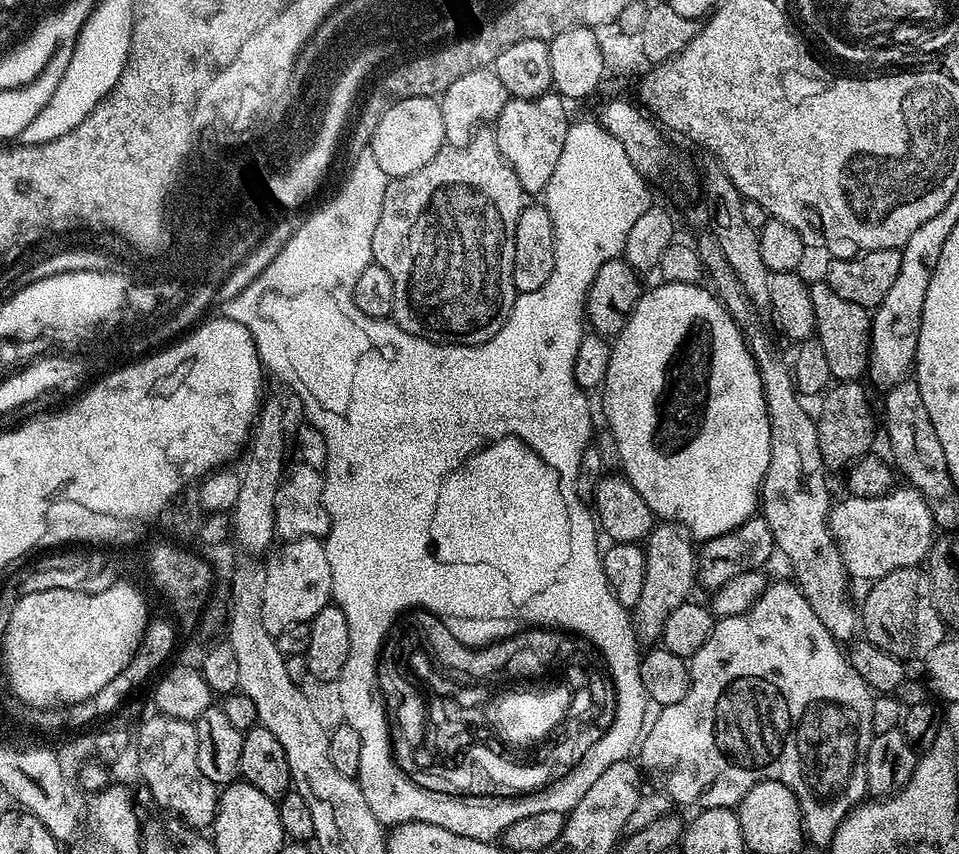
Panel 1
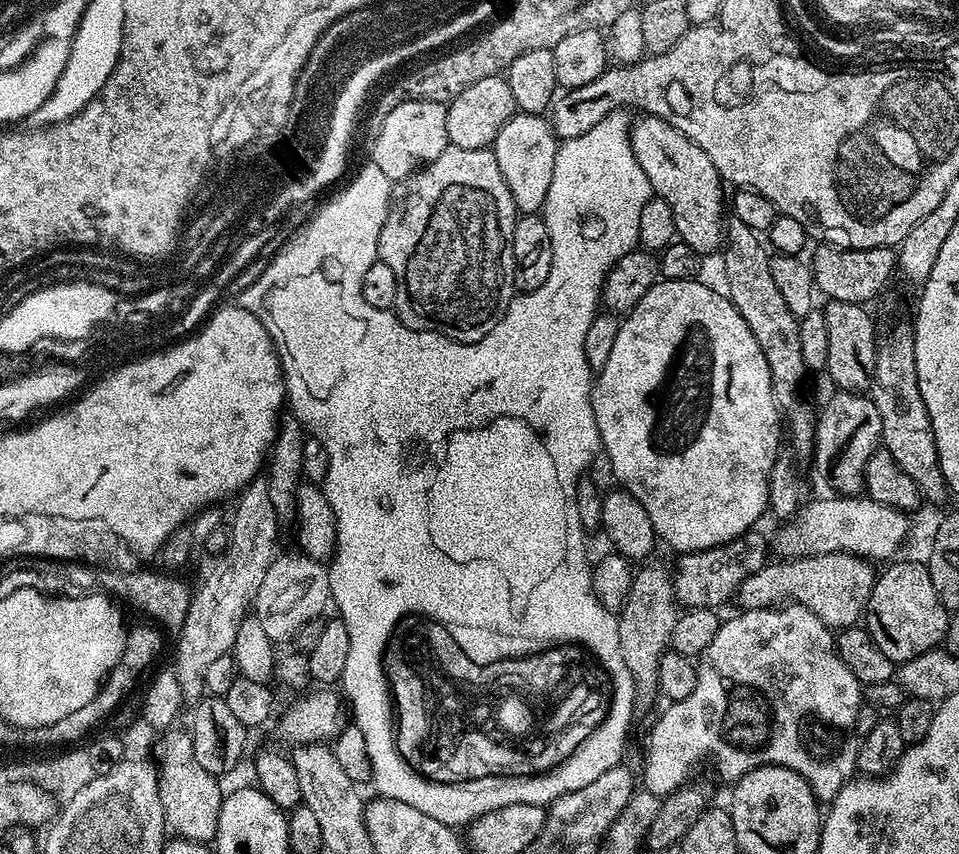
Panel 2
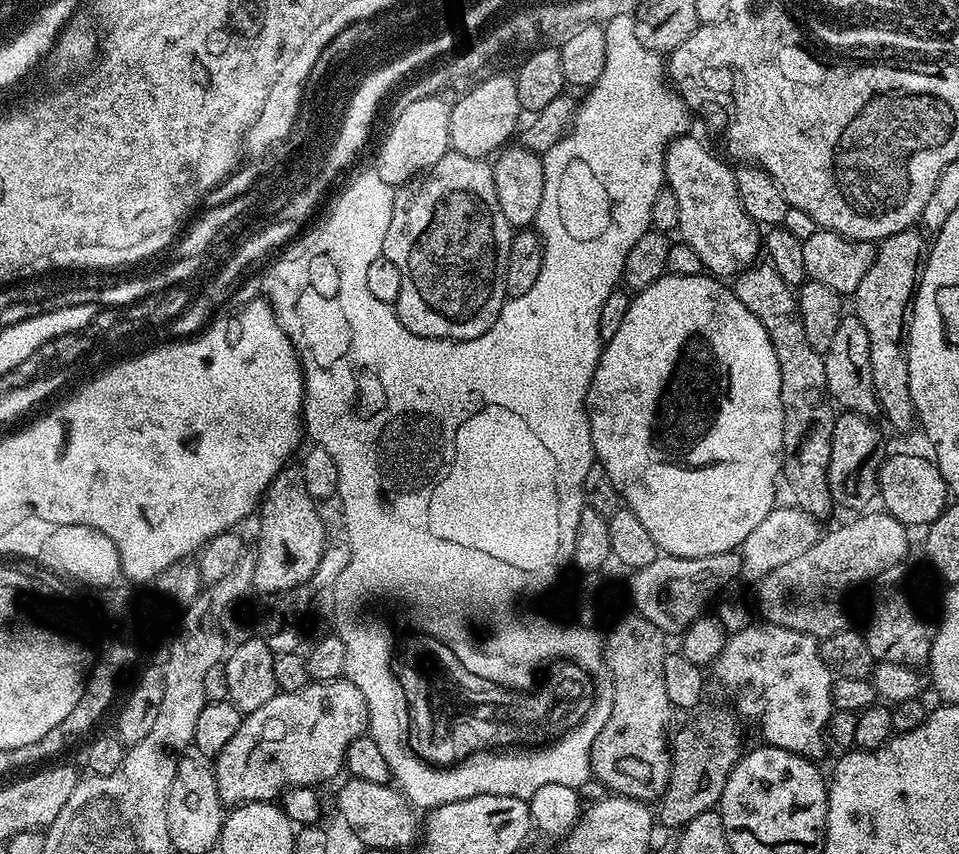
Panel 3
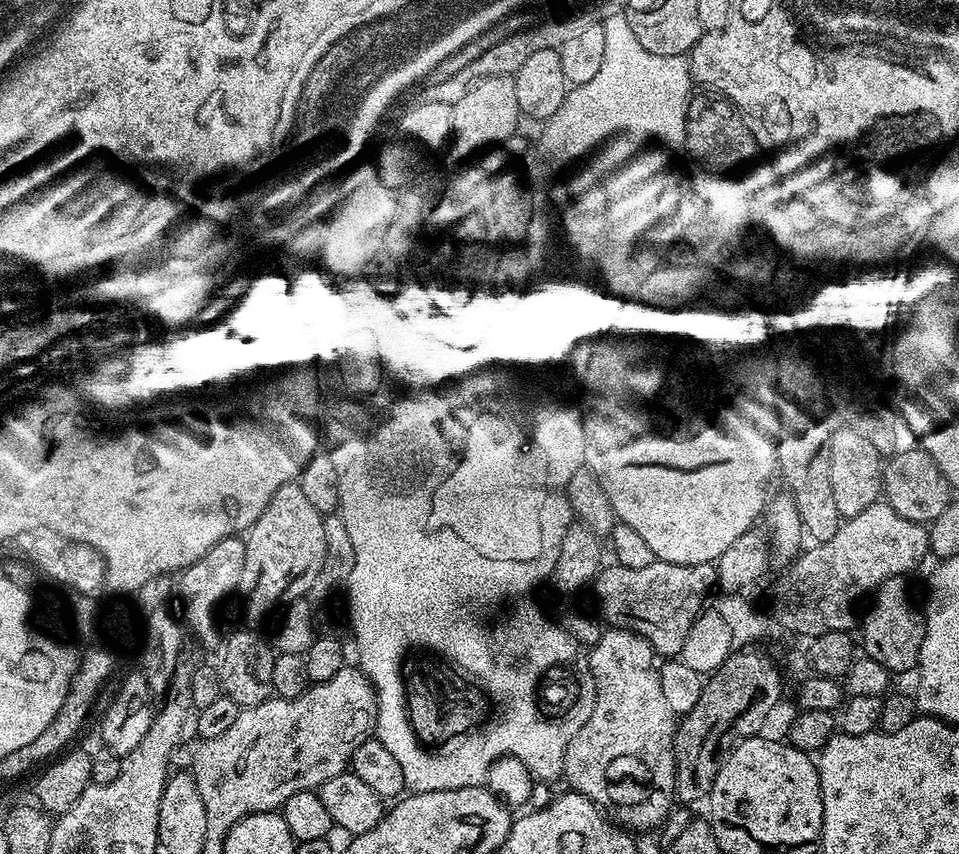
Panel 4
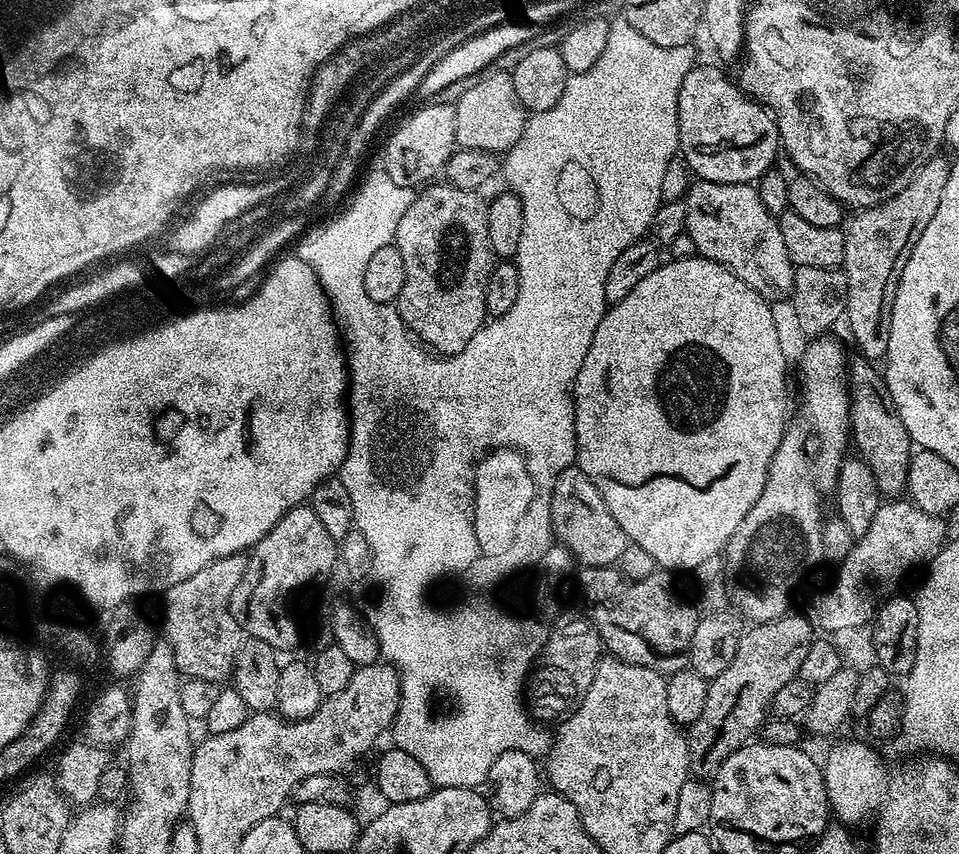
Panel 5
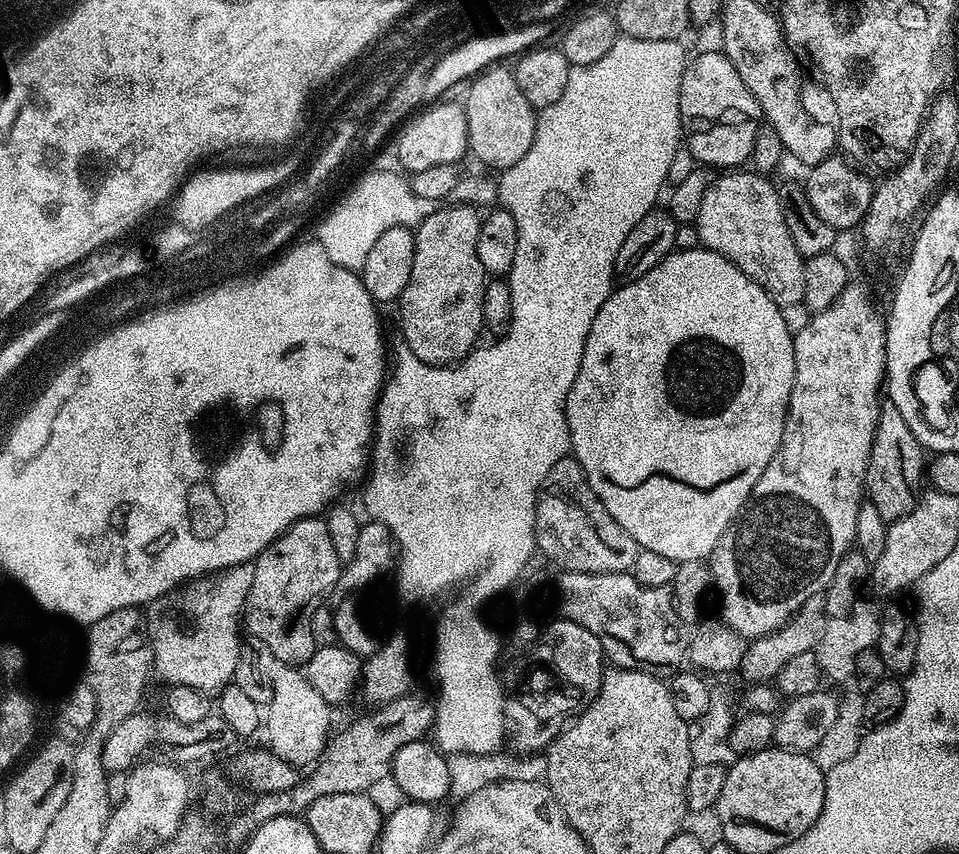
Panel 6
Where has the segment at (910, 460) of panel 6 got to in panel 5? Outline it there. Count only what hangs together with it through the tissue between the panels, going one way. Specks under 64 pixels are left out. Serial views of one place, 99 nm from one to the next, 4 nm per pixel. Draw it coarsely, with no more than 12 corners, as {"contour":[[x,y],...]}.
{"contour":[[871,360],[848,365],[850,440],[881,497],[907,489],[914,445]]}

